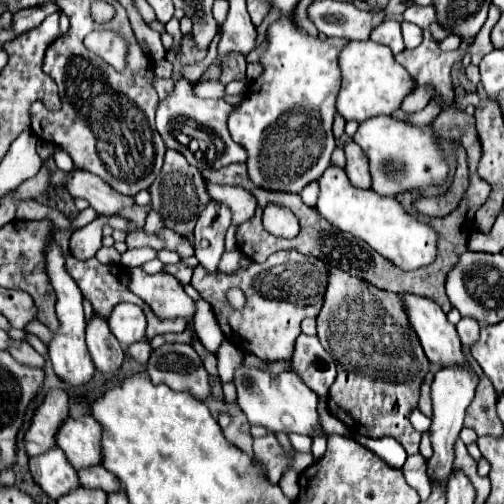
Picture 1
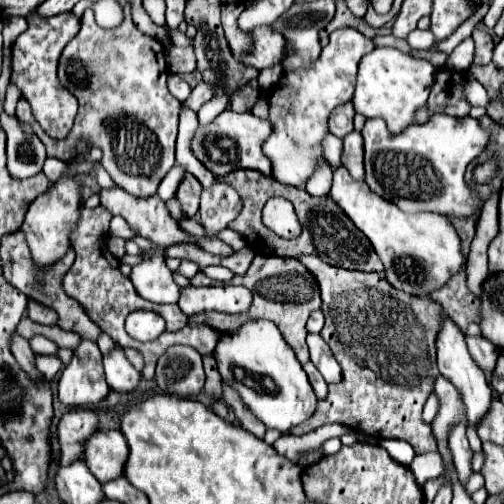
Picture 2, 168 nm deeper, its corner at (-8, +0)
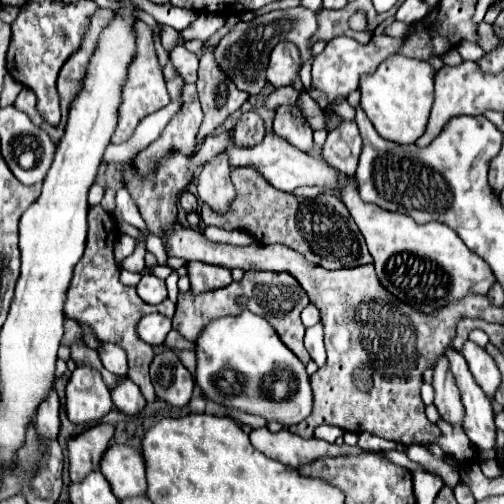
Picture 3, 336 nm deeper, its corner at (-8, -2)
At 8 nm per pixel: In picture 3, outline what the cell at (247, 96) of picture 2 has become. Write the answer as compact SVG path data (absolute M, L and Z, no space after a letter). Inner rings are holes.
M256 112L242 114L242 118L238 120L238 124L234 128L236 144L244 144L244 146L260 144L264 134L266 134L264 132L264 122L262 122L262 118Z

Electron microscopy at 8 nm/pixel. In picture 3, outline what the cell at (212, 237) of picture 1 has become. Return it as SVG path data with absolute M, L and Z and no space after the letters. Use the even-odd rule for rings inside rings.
M224 152L202 168L198 176L198 198L218 212L226 212L236 198L236 190L230 182L228 156L224 156Z

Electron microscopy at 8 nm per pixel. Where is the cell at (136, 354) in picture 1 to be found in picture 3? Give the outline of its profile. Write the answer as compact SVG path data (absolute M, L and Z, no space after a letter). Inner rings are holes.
M102 344L98 346L98 354L108 372L116 374L118 378L126 376L128 362L126 362L126 352L122 348L118 348L116 344Z

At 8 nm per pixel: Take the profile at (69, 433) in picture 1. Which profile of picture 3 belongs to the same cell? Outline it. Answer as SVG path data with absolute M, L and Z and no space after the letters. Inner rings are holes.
M112 444L102 458L100 472L120 500L146 494L146 464L142 454L130 446Z

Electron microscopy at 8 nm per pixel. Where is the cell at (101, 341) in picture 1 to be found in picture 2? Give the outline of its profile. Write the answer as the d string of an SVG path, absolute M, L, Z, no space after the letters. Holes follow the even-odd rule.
M116 346L108 354L104 354L102 364L104 364L104 372L106 372L106 382L116 392L130 392L138 386L140 372L128 362L128 358L120 346Z

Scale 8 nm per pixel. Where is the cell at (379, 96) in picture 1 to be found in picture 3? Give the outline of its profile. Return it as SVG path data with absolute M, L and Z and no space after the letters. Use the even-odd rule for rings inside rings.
M392 54L374 74L360 78L360 106L382 138L396 144L414 144L424 134L434 100L434 74L436 70L428 62Z

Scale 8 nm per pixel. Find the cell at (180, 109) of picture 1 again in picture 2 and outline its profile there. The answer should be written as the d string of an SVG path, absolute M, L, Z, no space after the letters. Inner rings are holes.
M226 108L222 114L214 118L214 122L206 126L198 126L194 138L192 138L192 152L194 156L212 172L212 174L228 174L238 168L250 168L258 170L264 176L270 176L270 160L262 152L262 142L270 136L272 124L268 120L262 120L254 116L252 112L234 112L232 108Z

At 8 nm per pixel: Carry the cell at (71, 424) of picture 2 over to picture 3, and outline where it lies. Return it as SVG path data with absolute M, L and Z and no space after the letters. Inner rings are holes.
M98 424L80 436L68 440L70 452L70 478L72 482L84 480L88 472L98 470L100 460L108 446L114 442L114 426Z

